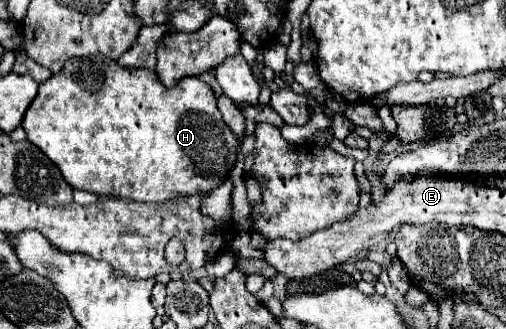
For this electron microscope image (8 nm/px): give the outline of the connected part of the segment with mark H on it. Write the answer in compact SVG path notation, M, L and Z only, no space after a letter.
M80 57L80 59L70 59L64 69L58 75L52 75L48 81L44 81L38 87L38 95L34 97L32 105L28 107L22 127L28 135L28 139L40 149L44 151L44 155L48 155L56 167L60 169L60 173L64 175L64 179L74 187L74 189L82 189L94 195L114 195L120 199L130 199L130 201L144 201L144 203L166 203L170 199L178 199L178 197L188 197L188 195L198 195L198 193L208 193L212 189L216 189L220 183L224 183L230 175L230 171L234 169L236 163L236 155L238 155L238 141L234 137L234 133L230 131L230 127L224 123L218 107L216 107L216 95L214 91L198 77L186 77L180 83L176 83L176 87L164 87L158 79L158 75L150 69L122 69L116 61L112 59L96 59L94 57Z

